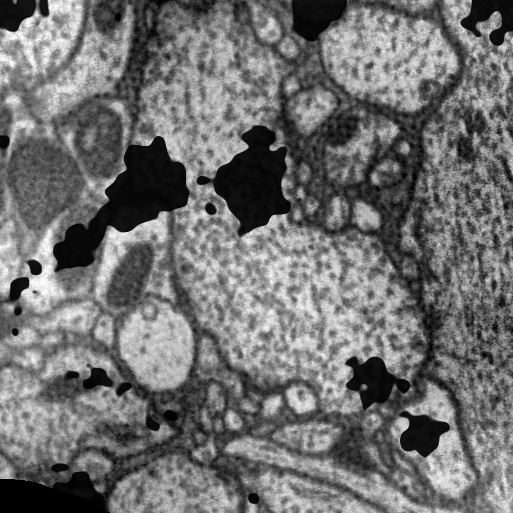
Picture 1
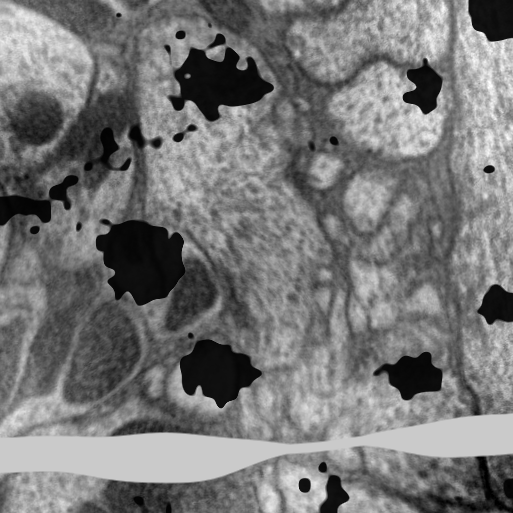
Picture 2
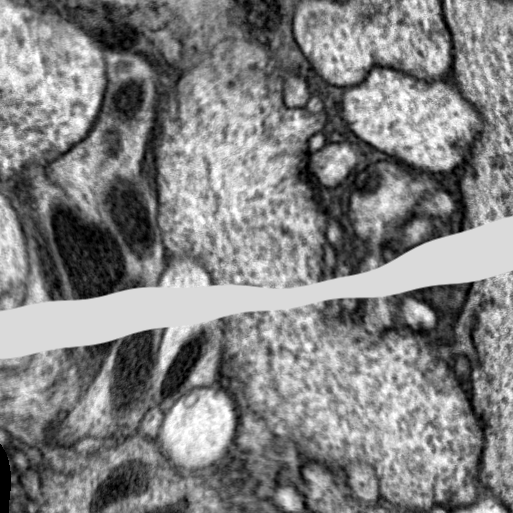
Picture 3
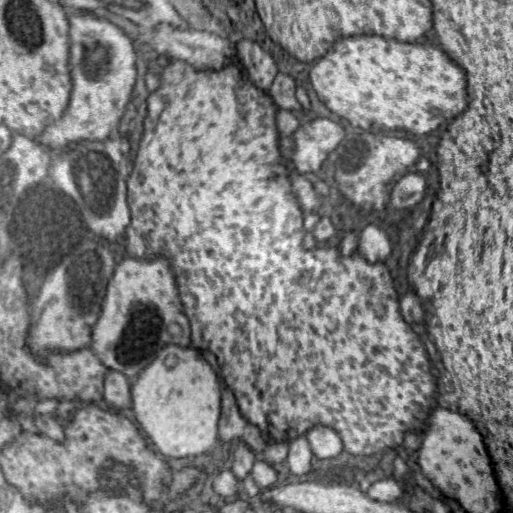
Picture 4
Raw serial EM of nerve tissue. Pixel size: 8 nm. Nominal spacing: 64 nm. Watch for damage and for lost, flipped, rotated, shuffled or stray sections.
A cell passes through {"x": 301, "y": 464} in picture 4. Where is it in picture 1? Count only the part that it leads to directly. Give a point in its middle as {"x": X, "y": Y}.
{"x": 271, "y": 409}

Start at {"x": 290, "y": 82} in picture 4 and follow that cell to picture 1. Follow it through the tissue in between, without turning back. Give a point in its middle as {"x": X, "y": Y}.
{"x": 288, "y": 48}

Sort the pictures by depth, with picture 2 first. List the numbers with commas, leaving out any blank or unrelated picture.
2, 3, 1, 4

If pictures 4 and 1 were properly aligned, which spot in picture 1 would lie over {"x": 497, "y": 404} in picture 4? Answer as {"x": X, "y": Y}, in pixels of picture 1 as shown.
{"x": 479, "y": 372}

